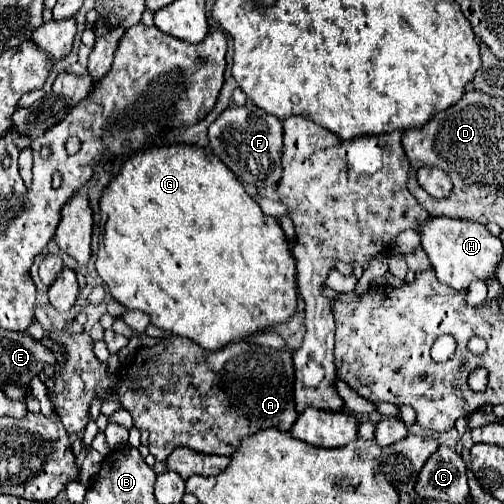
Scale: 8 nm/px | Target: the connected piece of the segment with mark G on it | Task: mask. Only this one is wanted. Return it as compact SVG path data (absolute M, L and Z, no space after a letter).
M164 145L132 155L100 199L104 239L96 269L110 295L128 309L140 309L162 331L188 337L206 351L218 351L250 335L288 323L296 313L296 261L280 223L264 215L216 155L192 145Z

